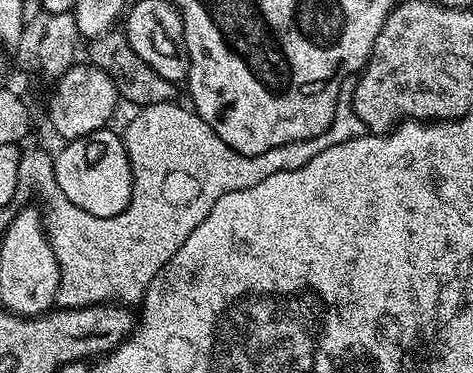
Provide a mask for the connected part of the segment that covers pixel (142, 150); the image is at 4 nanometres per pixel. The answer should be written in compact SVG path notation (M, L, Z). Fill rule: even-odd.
M350 76L343 80L337 97L335 116L331 124L322 134L314 138L308 138L302 142L283 144L279 148L271 148L262 154L255 156L243 156L235 152L207 124L197 115L196 110L188 105L177 106L176 101L164 102L163 104L151 104L142 106L136 111L137 114L123 129L123 141L125 151L131 164L133 173L133 195L129 201L129 207L119 214L120 221L91 222L91 228L85 230L87 218L81 218L81 208L67 206L65 202L55 202L55 222L45 225L46 234L52 251L60 264L60 287L57 290L56 303L64 309L75 307L87 307L102 305L112 301L113 296L125 296L124 301L133 304L140 299L153 277L167 265L171 256L179 252L183 240L203 224L203 220L215 208L215 200L227 192L235 192L243 188L251 188L259 184L259 180L267 180L275 172L284 170L298 170L307 164L319 152L331 148L335 144L343 144L352 138L360 138L366 133L363 120L355 116L353 107L353 93L357 87L357 78Z

